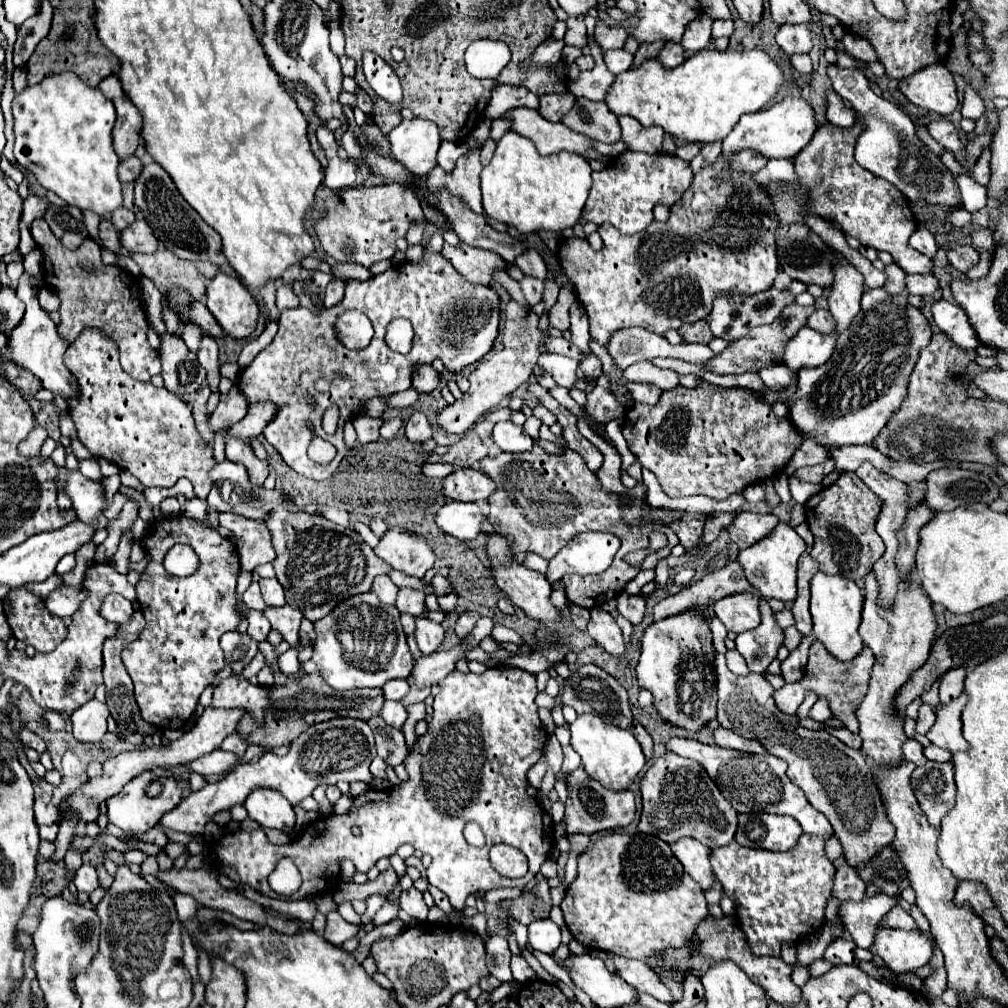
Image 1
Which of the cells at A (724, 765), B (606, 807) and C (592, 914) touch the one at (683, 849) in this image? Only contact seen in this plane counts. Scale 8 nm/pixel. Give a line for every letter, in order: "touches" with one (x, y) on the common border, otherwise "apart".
A: apart
B: apart
C: touches (685, 869)

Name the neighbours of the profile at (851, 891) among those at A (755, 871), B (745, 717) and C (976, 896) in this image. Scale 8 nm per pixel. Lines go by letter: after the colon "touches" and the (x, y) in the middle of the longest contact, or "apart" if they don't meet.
A: touches (834, 878)
B: touches (847, 862)
C: apart

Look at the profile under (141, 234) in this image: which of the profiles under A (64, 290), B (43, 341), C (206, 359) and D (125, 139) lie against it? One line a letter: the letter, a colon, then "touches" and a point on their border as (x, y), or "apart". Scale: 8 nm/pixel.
A: apart
B: apart
C: apart
D: apart

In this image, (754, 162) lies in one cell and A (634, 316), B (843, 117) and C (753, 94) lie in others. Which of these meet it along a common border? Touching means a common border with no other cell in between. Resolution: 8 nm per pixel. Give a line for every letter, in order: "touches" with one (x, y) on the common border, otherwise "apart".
A: touches (736, 170)
B: apart
C: apart

